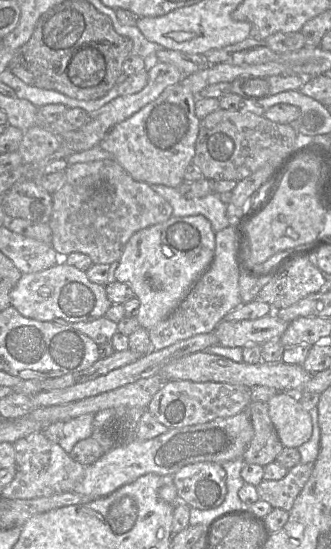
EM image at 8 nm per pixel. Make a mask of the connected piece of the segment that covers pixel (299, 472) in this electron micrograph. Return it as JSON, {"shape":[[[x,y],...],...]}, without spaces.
{"shape":[[[298,463],[279,480],[262,480],[257,486],[259,499],[268,502],[273,508],[290,511],[296,497],[310,478],[313,463]]]}

